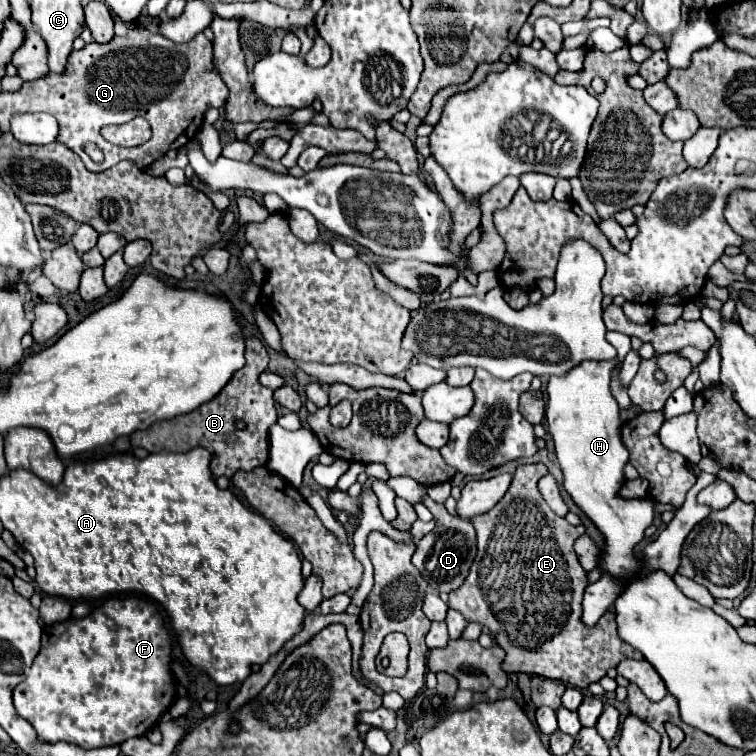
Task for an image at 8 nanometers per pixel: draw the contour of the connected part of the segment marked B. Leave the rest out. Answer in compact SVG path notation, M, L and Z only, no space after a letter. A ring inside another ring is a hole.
M259 337L247 339L245 349L245 367L239 369L231 381L223 387L223 391L203 403L199 409L187 415L179 415L167 421L157 421L145 431L137 431L131 435L133 447L143 447L149 453L159 451L191 451L195 447L205 447L211 455L211 471L213 477L233 477L237 471L253 471L255 467L267 463L269 457L269 427L277 423L277 409L273 401L273 391L259 383L259 375L267 369L269 355ZM243 419L247 429L237 431L235 421Z

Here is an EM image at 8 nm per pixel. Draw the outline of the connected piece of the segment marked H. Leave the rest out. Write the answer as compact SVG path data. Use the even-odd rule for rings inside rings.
M607 331L606 339L617 349L615 359L581 361L581 365L573 367L569 373L549 377L547 431L555 443L567 493L607 539L607 547L601 555L603 571L613 577L629 579L641 565L641 561L633 557L633 547L643 539L643 531L653 523L655 511L647 499L623 499L617 495L625 481L623 467L629 453L621 443L621 417L619 405L611 393L611 371L619 367L631 351L631 339L617 331Z

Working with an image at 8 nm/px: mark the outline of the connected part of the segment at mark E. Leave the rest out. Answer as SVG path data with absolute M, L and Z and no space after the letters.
M543 463L517 467L505 497L491 511L471 519L477 529L479 553L465 583L449 593L447 605L459 611L467 621L481 623L491 631L495 643L507 653L503 661L503 669L507 673L531 673L547 679L559 679L569 687L587 689L589 683L605 677L605 673L611 667L617 667L619 661L627 657L643 659L643 653L619 639L615 613L611 609L593 627L581 623L581 597L589 581L587 571L577 561L573 543L585 533L585 527L573 527L549 509L537 489L537 481L543 475L547 475L547 467Z

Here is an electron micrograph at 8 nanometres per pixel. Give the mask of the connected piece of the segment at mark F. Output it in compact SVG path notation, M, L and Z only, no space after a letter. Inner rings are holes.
M143 595L109 597L87 617L45 625L41 651L29 675L13 691L17 713L29 721L41 741L73 743L83 749L121 745L131 737L145 737L175 703L175 681L171 673L171 637L155 601Z

